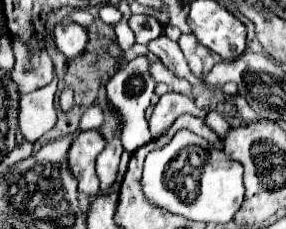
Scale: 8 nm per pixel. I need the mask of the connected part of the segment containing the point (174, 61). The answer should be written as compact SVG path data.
M159 35L157 39L149 41L147 47L149 47L149 51L155 53L155 55L163 61L163 65L167 65L177 77L185 77L185 79L191 81L191 85L193 85L193 95L199 93L199 91L203 91L201 79L195 77L195 75L189 71L187 61L185 61L185 57L183 57L183 53L181 53L181 49L179 49L179 45L177 45L175 41L171 41L167 35Z

